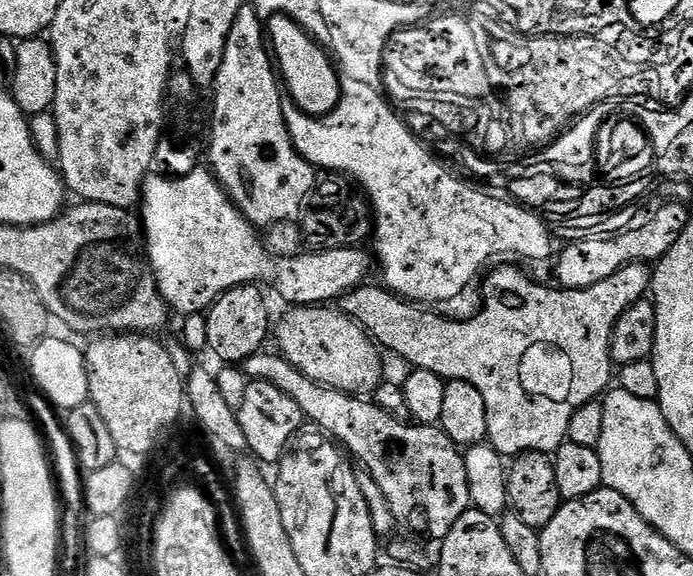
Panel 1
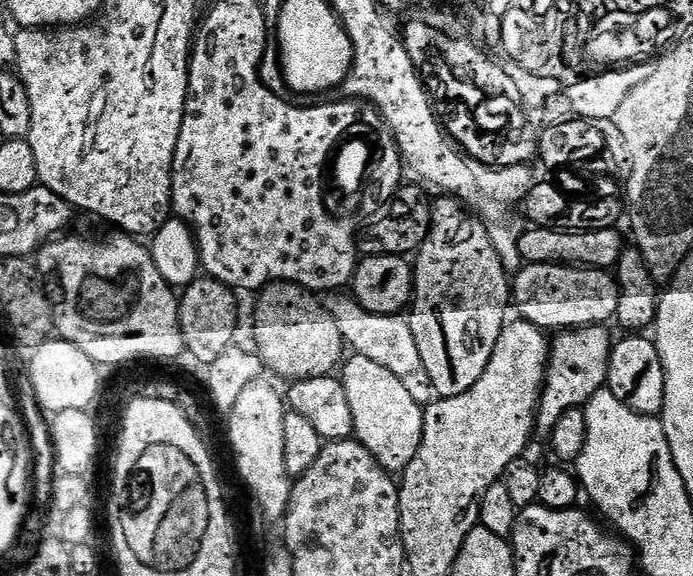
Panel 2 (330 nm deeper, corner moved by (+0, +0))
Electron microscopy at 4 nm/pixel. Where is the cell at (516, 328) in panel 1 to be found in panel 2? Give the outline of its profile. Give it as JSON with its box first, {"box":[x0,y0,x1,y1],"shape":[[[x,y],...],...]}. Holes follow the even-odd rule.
{"box":[536,324,614,434],"shape":[[[592,324],[588,328],[560,330],[551,337],[548,369],[544,375],[544,393],[540,396],[540,408],[536,411],[537,433],[551,434],[558,418],[562,418],[566,410],[587,404],[599,388],[605,387],[608,359],[614,343],[614,336],[608,330],[607,327]]]}

